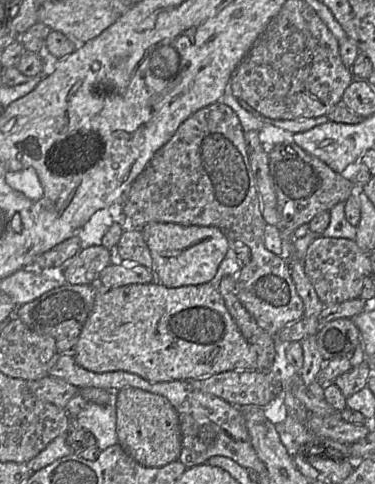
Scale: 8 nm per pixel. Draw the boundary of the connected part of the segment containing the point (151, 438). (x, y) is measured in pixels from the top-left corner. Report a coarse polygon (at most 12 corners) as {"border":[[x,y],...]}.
{"border":[[116,392],[118,444],[137,463],[179,459],[179,415],[163,396]]}

